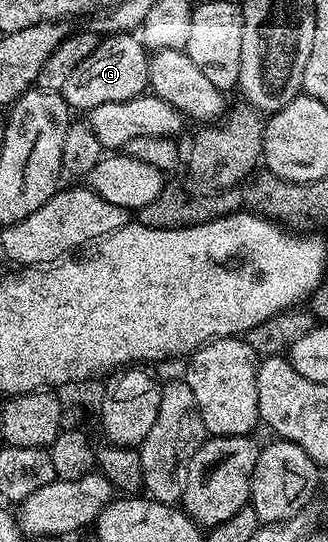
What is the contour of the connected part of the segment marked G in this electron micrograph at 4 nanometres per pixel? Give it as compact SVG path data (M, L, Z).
M134 33L106 35L94 52L69 72L69 80L65 80L61 91L63 99L75 112L90 112L97 104L131 100L148 89L148 57L147 47Z

